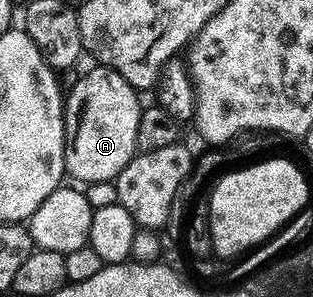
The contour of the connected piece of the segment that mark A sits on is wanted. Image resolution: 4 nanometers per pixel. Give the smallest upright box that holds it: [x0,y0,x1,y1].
[63,67,143,183]

